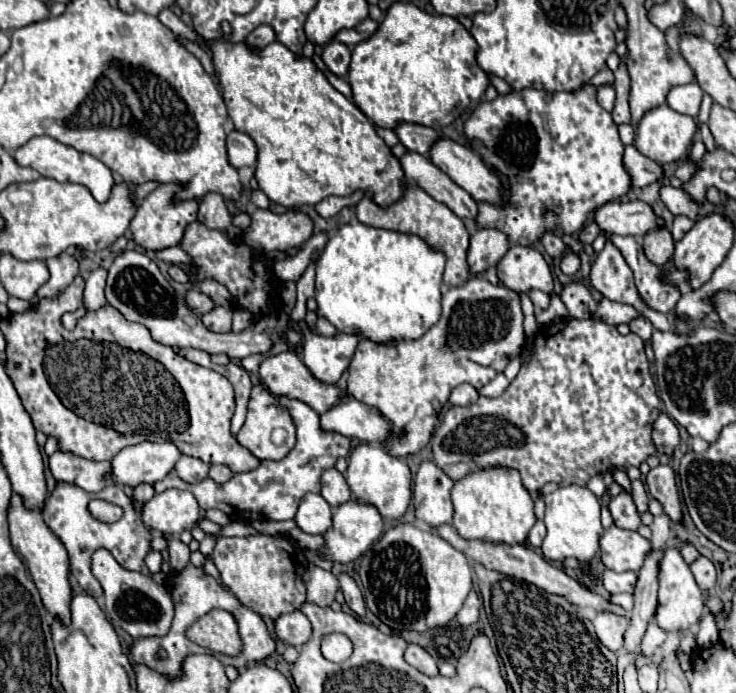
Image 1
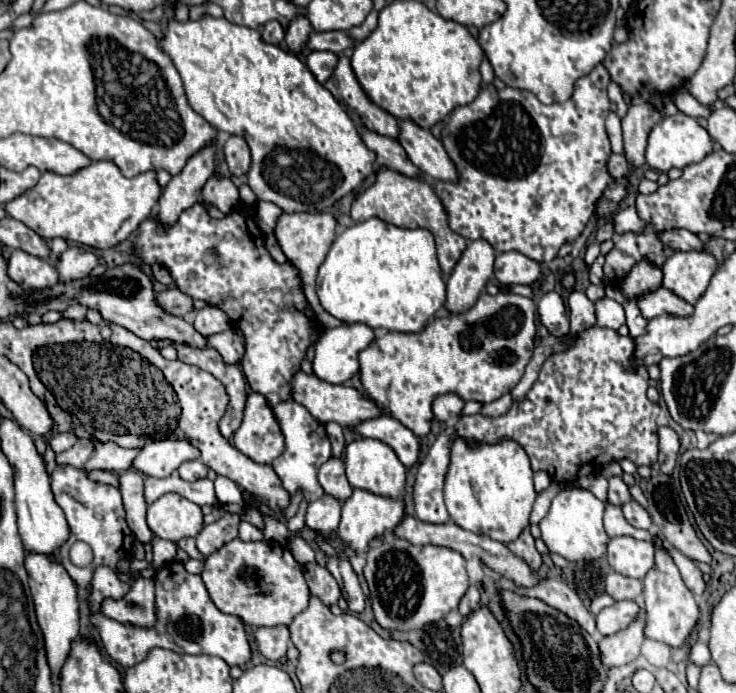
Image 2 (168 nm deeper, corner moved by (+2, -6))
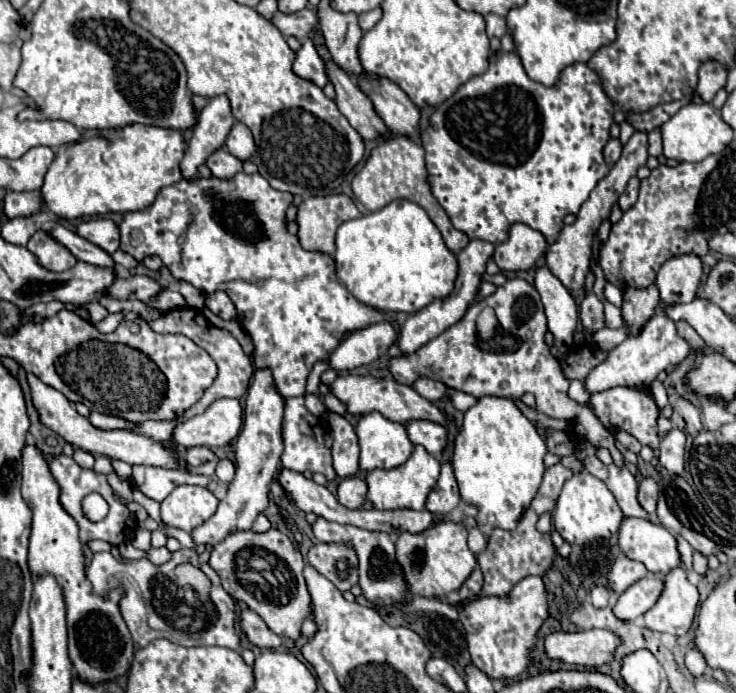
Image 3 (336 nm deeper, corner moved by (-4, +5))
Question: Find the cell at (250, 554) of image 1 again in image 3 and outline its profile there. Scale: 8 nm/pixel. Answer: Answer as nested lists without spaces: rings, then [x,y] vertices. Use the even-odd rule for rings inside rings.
[[[250,529],[230,533],[224,541],[214,545],[214,549],[210,553],[210,567],[220,575],[222,587],[236,601],[242,601],[252,611],[256,611],[276,635],[286,637],[286,639],[300,637],[300,625],[308,617],[308,609],[310,609],[310,593],[306,589],[306,581],[302,575],[304,557],[286,533],[282,533],[278,529],[268,529],[266,533],[254,533]],[[252,569],[262,573],[262,577],[266,577],[266,581],[270,575],[278,581],[280,587],[276,587],[276,591],[280,589],[282,601],[270,599],[264,591],[260,591],[260,587],[256,583],[242,579],[242,575],[246,575]],[[258,593],[262,593],[262,595],[258,595]]]

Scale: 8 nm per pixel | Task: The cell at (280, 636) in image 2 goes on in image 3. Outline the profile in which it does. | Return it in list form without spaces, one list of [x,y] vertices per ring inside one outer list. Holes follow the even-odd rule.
[[[244,607],[242,613],[240,613],[240,627],[246,633],[246,637],[250,639],[250,643],[254,643],[260,649],[264,649],[264,647],[266,649],[276,649],[276,647],[282,645],[282,637],[272,633],[266,627],[266,623],[262,621],[262,617],[248,607]]]

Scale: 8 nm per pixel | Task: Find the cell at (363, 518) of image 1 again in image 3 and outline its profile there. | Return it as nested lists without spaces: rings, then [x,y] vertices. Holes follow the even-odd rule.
[[[420,445],[414,447],[410,459],[396,469],[374,469],[366,473],[364,481],[368,485],[366,499],[374,509],[424,509],[426,497],[440,475],[440,463],[436,457],[428,455]]]

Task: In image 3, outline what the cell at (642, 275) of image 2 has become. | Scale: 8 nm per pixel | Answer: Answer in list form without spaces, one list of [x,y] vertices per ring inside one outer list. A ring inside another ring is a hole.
[[[654,283],[646,289],[630,287],[624,291],[622,315],[626,325],[630,327],[630,335],[636,335],[640,331],[640,325],[644,325],[644,321],[648,321],[648,317],[656,313],[658,303],[660,303],[660,293]]]

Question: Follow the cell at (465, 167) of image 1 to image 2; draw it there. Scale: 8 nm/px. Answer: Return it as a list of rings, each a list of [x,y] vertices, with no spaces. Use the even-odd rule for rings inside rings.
[[[412,120],[398,122],[398,142],[406,150],[410,162],[418,166],[426,176],[434,180],[456,180],[458,170],[448,158],[440,140],[436,140],[430,130],[420,128]]]

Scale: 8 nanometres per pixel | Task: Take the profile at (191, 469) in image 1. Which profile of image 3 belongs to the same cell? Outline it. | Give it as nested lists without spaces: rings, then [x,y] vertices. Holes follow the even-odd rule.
[[[192,447],[192,449],[188,449],[188,453],[186,453],[186,461],[188,461],[192,467],[198,467],[198,465],[208,463],[208,461],[212,461],[212,459],[216,459],[216,455],[214,455],[212,449],[208,449],[208,447]]]

